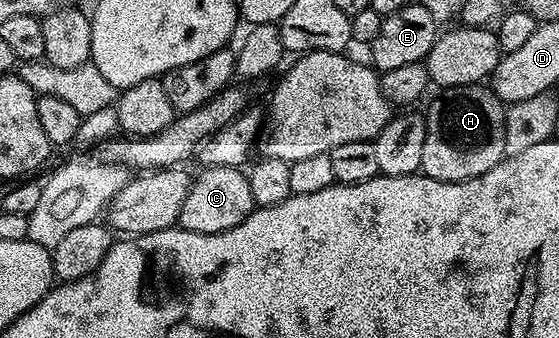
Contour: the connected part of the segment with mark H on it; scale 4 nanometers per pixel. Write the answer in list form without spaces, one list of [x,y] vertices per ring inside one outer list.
[[[471,83],[468,87],[449,87],[426,110],[426,145],[422,148],[420,171],[443,183],[464,183],[478,177],[505,158],[505,104],[491,86]]]

